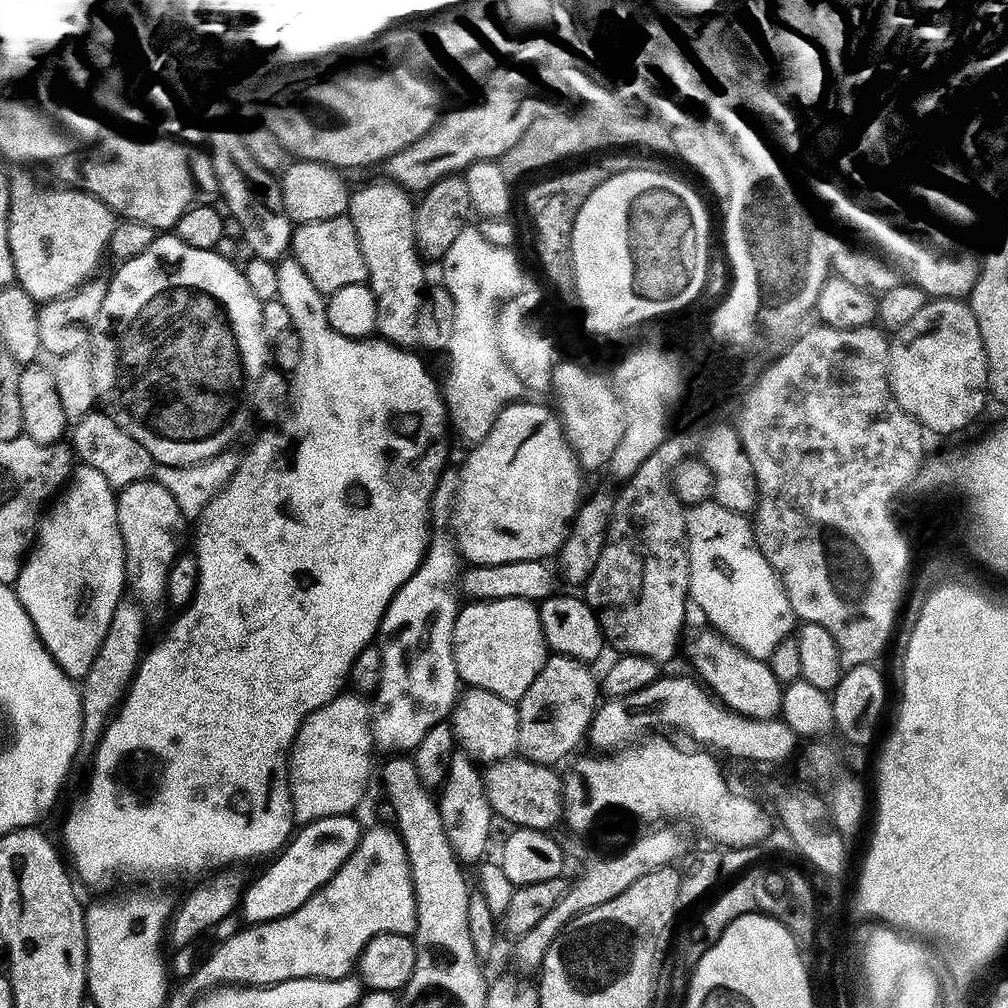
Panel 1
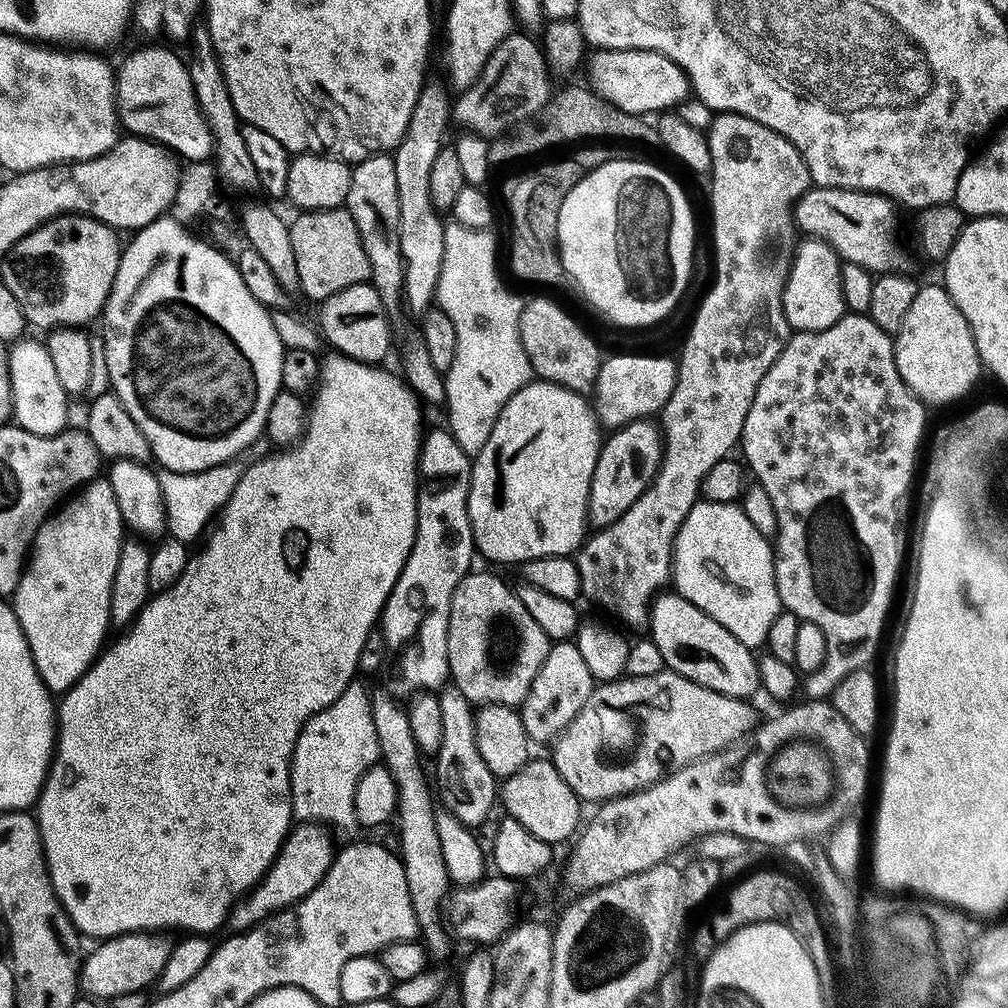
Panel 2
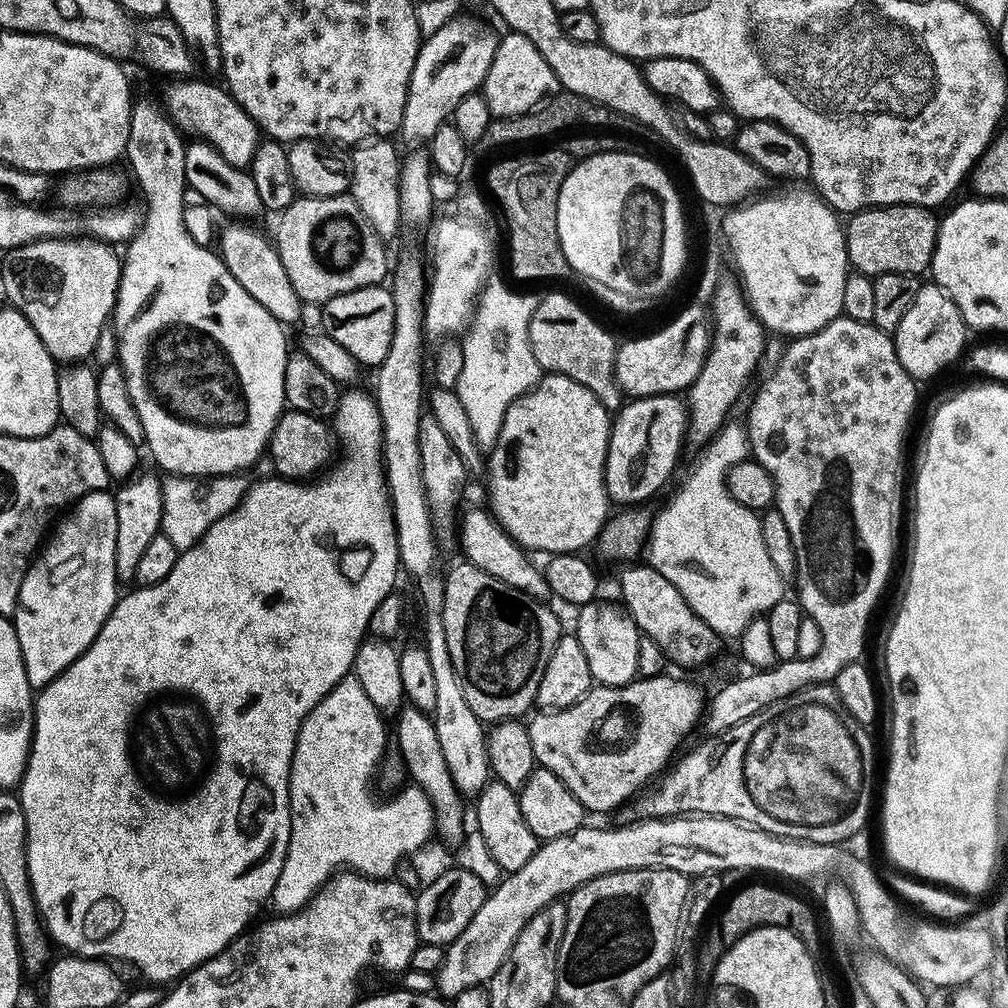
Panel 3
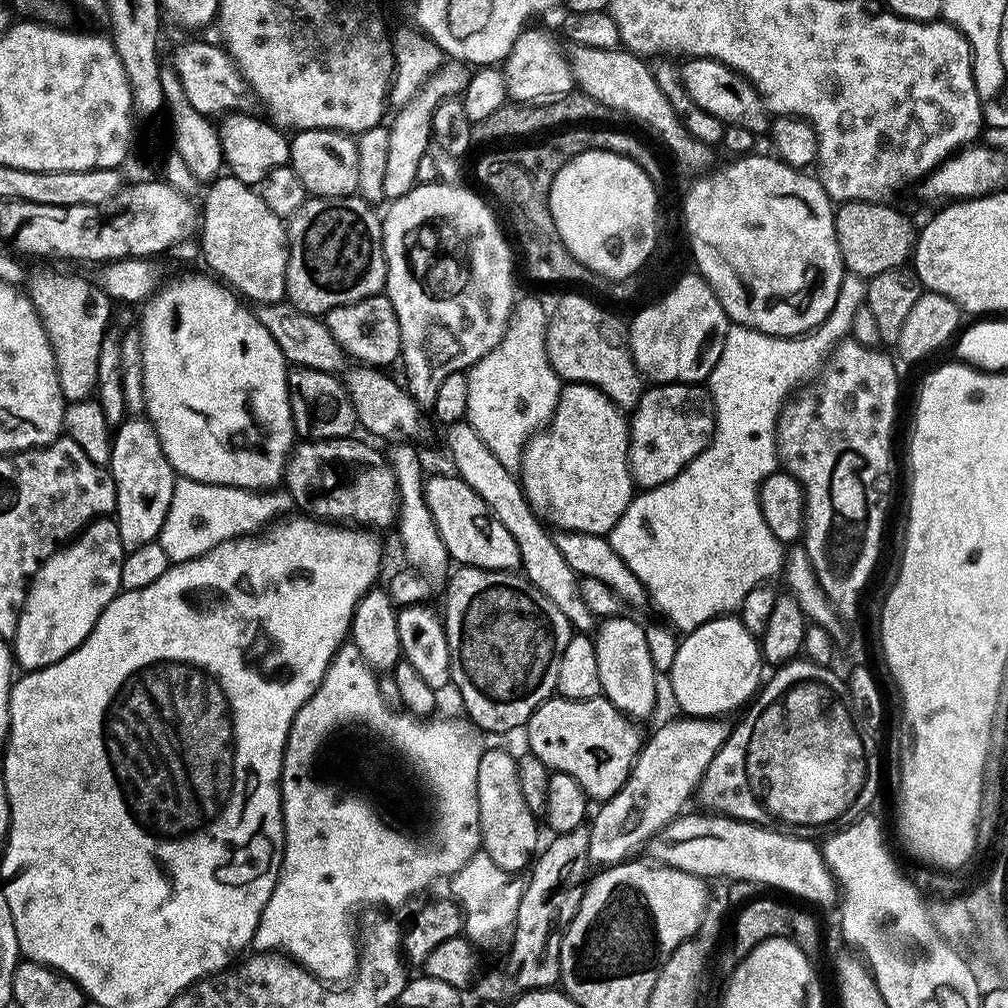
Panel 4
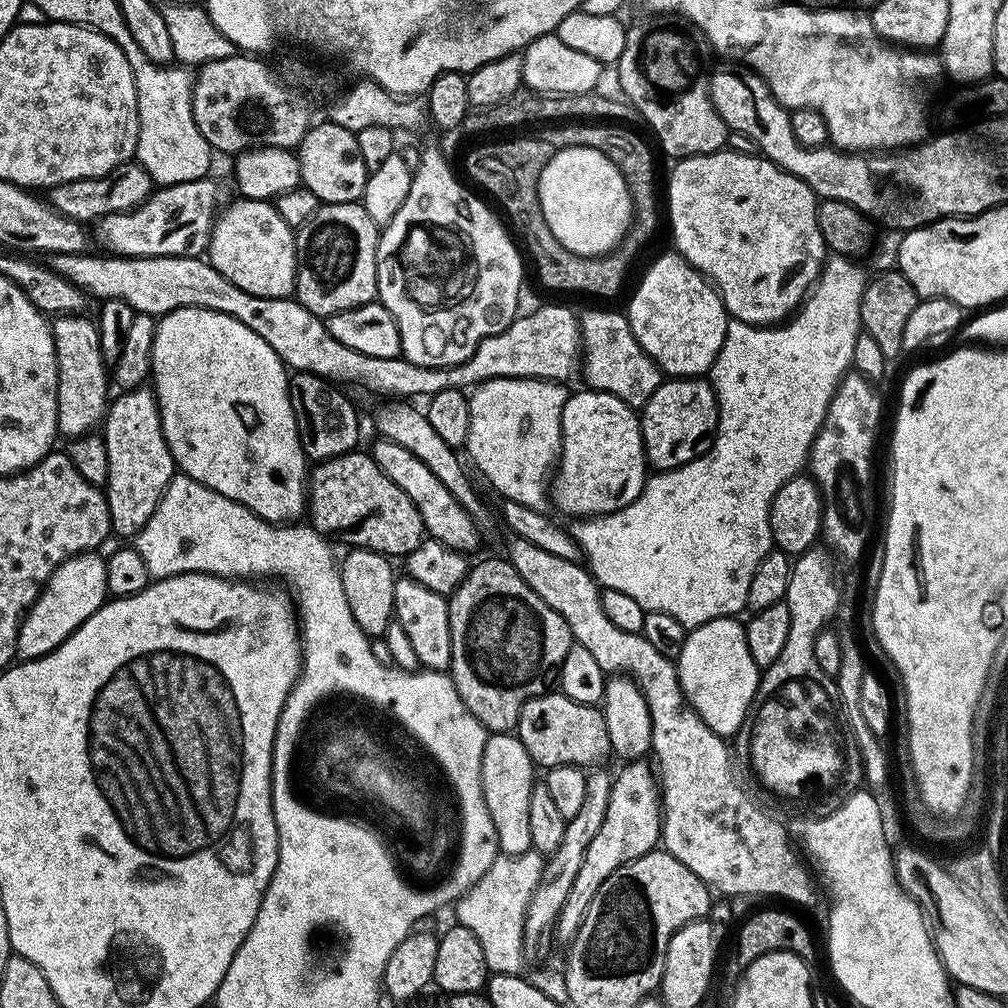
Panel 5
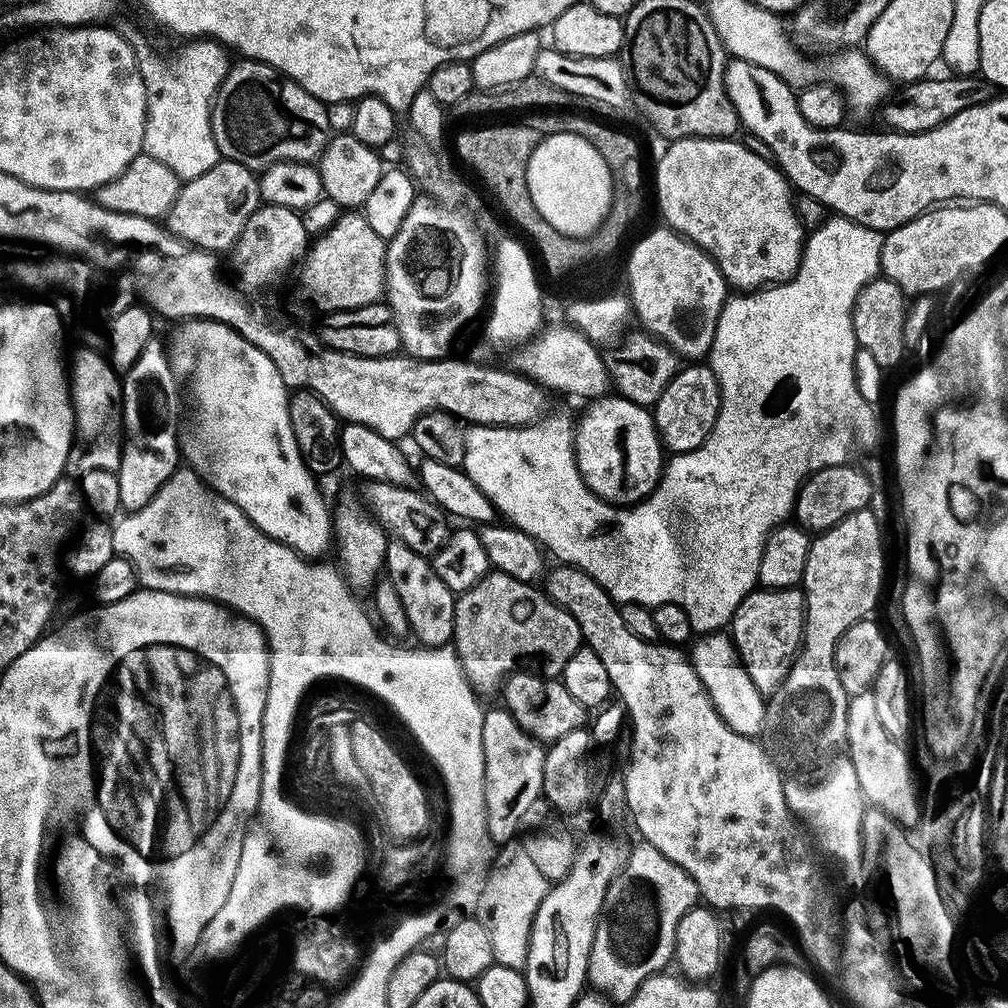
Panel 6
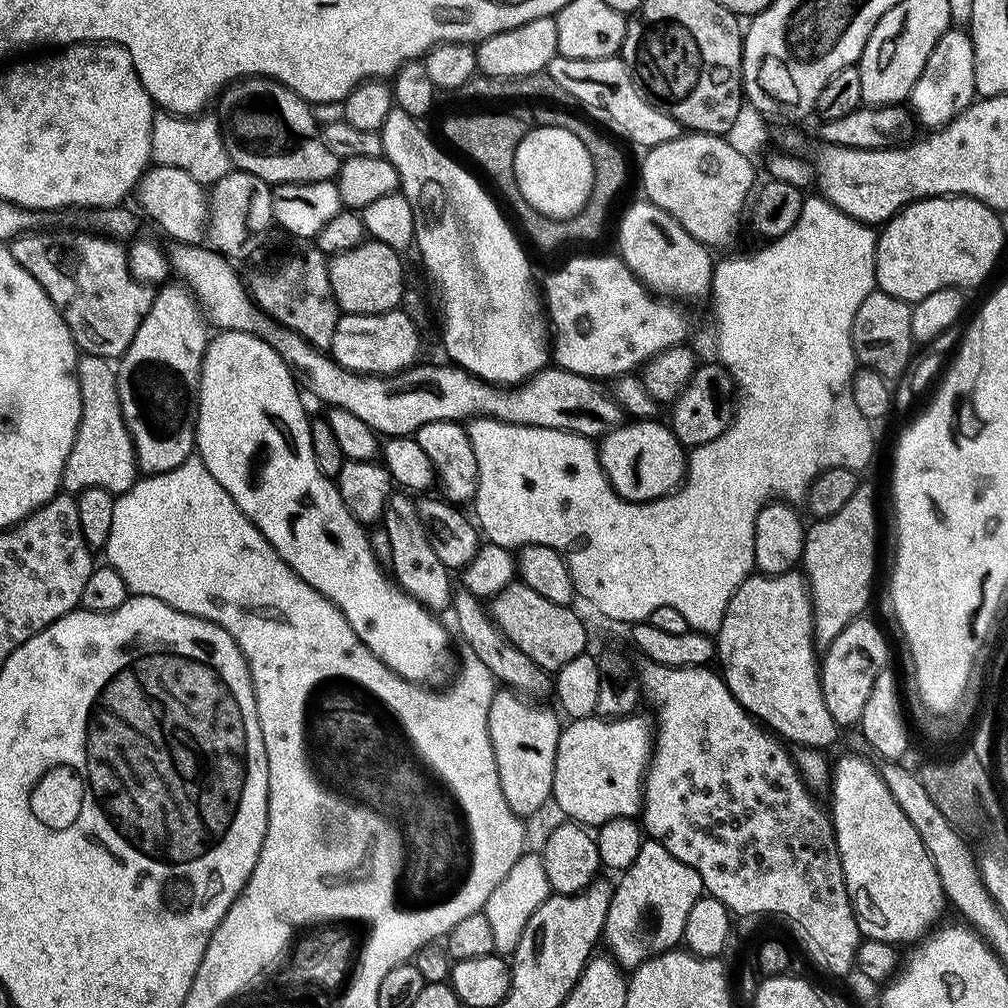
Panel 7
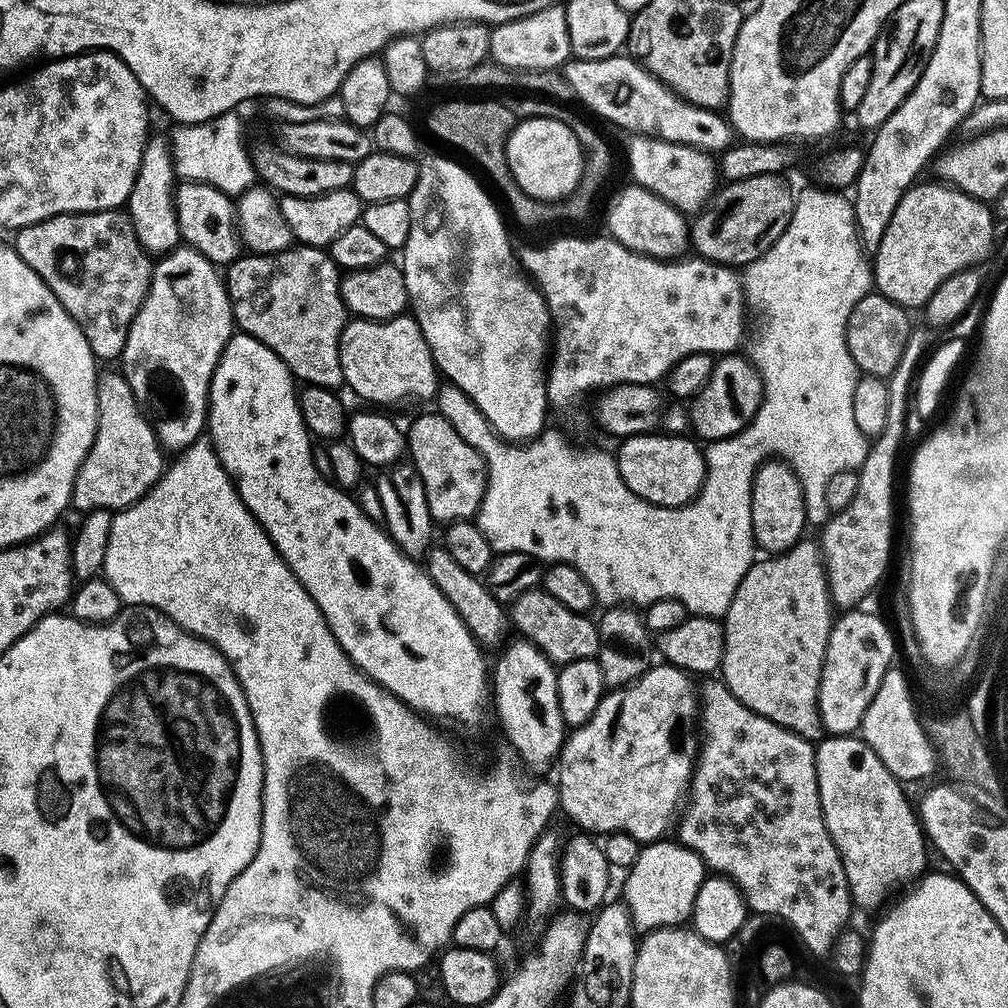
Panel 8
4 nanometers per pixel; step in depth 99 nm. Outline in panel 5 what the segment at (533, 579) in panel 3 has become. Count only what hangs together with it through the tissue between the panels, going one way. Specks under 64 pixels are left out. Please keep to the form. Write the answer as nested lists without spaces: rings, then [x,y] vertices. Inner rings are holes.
[[[392,446],[387,451],[388,456],[378,455],[378,466],[386,474],[386,478],[394,481],[406,494],[406,498],[410,498],[410,502],[418,506],[418,514],[422,514],[425,533],[431,539],[440,540],[443,544],[465,554],[471,553],[471,548],[478,547],[482,539],[480,529],[476,527],[468,511],[460,507],[458,498],[454,498],[454,494],[450,494],[450,490],[446,490],[446,486],[442,486],[438,478],[434,478],[434,474],[426,467],[426,462],[422,462],[418,454],[410,454],[410,450],[405,448]]]

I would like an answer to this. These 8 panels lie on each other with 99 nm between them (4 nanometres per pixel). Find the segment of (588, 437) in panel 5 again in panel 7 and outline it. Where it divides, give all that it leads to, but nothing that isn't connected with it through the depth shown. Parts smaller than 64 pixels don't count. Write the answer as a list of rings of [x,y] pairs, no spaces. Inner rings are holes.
[[[633,419],[612,428],[599,441],[600,465],[608,485],[624,500],[644,504],[676,491],[686,479],[686,449],[667,423]]]

